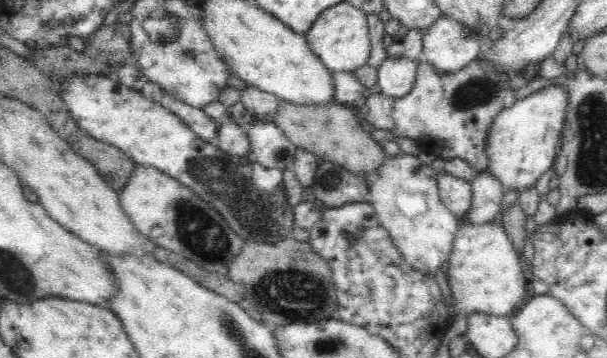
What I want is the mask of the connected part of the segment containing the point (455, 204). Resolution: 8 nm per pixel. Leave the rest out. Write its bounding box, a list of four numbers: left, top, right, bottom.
[438,171,472,218]

